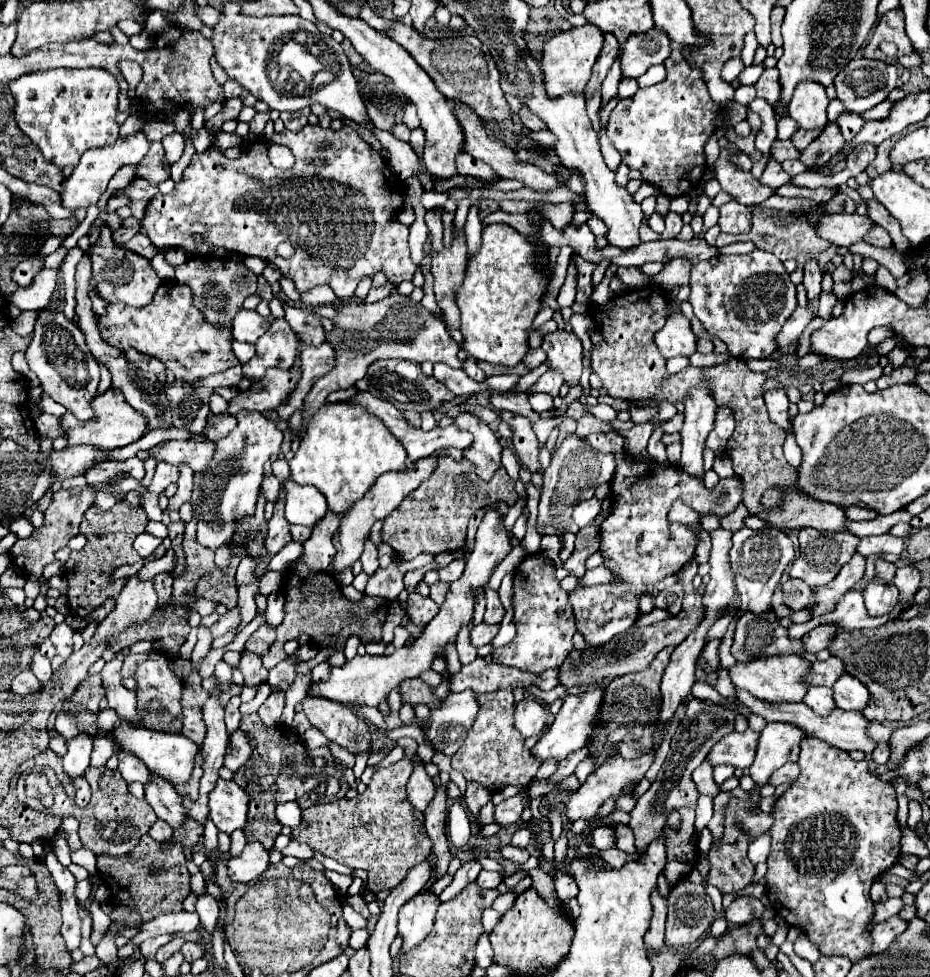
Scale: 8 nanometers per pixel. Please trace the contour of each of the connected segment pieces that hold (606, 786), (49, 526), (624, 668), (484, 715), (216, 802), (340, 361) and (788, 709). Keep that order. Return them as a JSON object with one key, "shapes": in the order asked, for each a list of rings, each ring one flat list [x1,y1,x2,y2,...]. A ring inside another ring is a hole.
{"shapes":[[[654,754,652,756,642,756,640,760,624,760,622,756,610,756,608,760,604,760,602,766,598,766,584,782,582,786,570,796,570,800,566,802,566,812,562,822,564,824,572,824,580,818,588,820,596,814,596,810,610,798,610,796,620,796,624,784,628,784,628,780,642,780,646,770,650,768,650,764,654,762]],[[84,486,84,488,72,488,72,490,58,490,52,496,52,502,48,510,44,512,44,526,32,532,30,538,18,540,12,550,12,562,22,568,30,580,38,580,42,576,42,568,54,560,54,552,64,548,72,536,78,534,78,526,82,522,84,512,92,506,94,502,94,486]],[[692,560,678,572,678,578,680,578,680,582,684,586,684,602,682,602,682,610,676,616,672,616,668,620,662,620,662,622,656,622,656,624,650,624,650,626,632,626,628,632,624,632,624,636,616,636,616,640,604,644,604,648,590,648,590,646,586,646,584,652,572,650,568,660,564,660,564,664,558,668,562,684,564,686,608,684,614,678,620,678,624,674,636,672,640,668,646,668,662,648,678,646,682,640,686,640,686,636,706,616,702,596,692,586,692,578,696,576,696,570,698,570,698,564,696,564,696,560]],[[502,688,496,692,476,694,480,712,468,730,464,746,452,756,452,768,462,772,468,782,478,782,490,792,498,792,504,786,526,786,536,768,540,768,540,760,532,756,532,752,524,746,524,736,512,728,512,688]],[[218,778,216,788,208,796,210,820,220,832,232,834,234,830,244,828,248,812,248,794,234,782]],[[390,294,380,302,372,304,346,302,346,304,336,304,334,308,338,314,332,318,334,328,332,332,326,332,326,342,330,342,334,348,336,366,326,376,322,376,306,396,304,426,308,416,312,416,312,412,320,408,320,404,326,404,330,392,354,386,360,378,366,376,368,366,380,358,400,358,418,364,428,360,428,362,444,362,452,368,462,368,462,361,456,358,460,346,450,338,444,322,438,320,432,312,428,312,422,304,414,304,408,296],[384,340,392,340,396,344,376,344]],[[738,690,738,702,742,702,744,706,748,706,754,714,760,714,766,722,790,722,800,726,808,736,816,736,820,740,826,740,828,744,842,748,844,752,852,752,852,750,862,750,864,754,870,754,876,750,876,742,866,734,868,732,868,720,862,712,846,712,836,708,830,716,818,716,814,714,804,702,798,704,770,704,764,700,756,700,754,696,750,696,744,690]]]}

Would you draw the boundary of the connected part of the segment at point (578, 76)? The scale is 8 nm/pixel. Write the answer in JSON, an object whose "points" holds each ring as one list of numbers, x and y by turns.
{"points":[[586,24,582,28,570,28,566,32,552,36,542,46,542,60,540,60,548,98,560,98,564,94,582,94,590,80,590,70,600,54,602,44,604,44,604,36,594,24]]}

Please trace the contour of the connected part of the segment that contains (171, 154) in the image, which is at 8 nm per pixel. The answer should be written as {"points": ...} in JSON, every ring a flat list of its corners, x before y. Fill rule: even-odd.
{"points":[[174,132,174,134,166,136,162,140,162,144,164,144,164,150,166,150,166,162,172,166,174,162,180,160,180,156,184,152,184,138,182,138,180,132]]}

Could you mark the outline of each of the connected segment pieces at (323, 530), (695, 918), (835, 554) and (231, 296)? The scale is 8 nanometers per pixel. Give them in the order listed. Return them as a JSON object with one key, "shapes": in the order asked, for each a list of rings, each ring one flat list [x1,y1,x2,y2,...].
{"shapes":[[[328,512,316,526,312,536,304,542,304,554,300,556,302,562,306,562,312,570,324,572,334,558,334,544,332,544,332,534,336,532,340,524,340,514]],[[680,880,668,896,666,946,692,946,714,922,714,906,704,884]],[[802,528,798,534,798,540,800,540,800,556,792,562,788,576,804,580,810,586,824,586,830,580,834,580,840,568,854,556,856,546,860,542,858,536,846,530,844,532,820,532,814,528]],[[190,256,188,262,176,268,176,280,192,288,196,308,202,308,208,320,224,326,230,326,232,316,242,308,244,298,256,292,256,282,258,282,256,274,248,270,242,262,218,256]]]}

